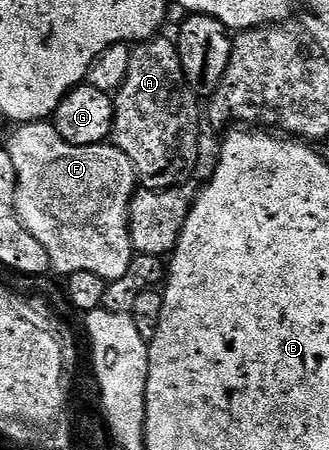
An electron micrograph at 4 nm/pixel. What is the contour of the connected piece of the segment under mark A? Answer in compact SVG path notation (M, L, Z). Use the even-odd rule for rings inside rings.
M154 38L138 43L133 48L133 57L131 58L131 66L127 66L127 78L122 82L120 88L117 89L113 96L113 131L111 133L112 143L117 145L119 150L123 150L123 154L127 154L127 158L131 160L137 171L140 183L147 188L154 188L156 192L161 192L164 188L174 188L180 184L190 183L194 179L193 171L197 168L197 159L201 156L201 116L203 120L203 108L199 103L199 97L193 91L193 87L187 82L183 66L179 62L179 54L177 53L177 45L172 39L161 40L162 38Z

